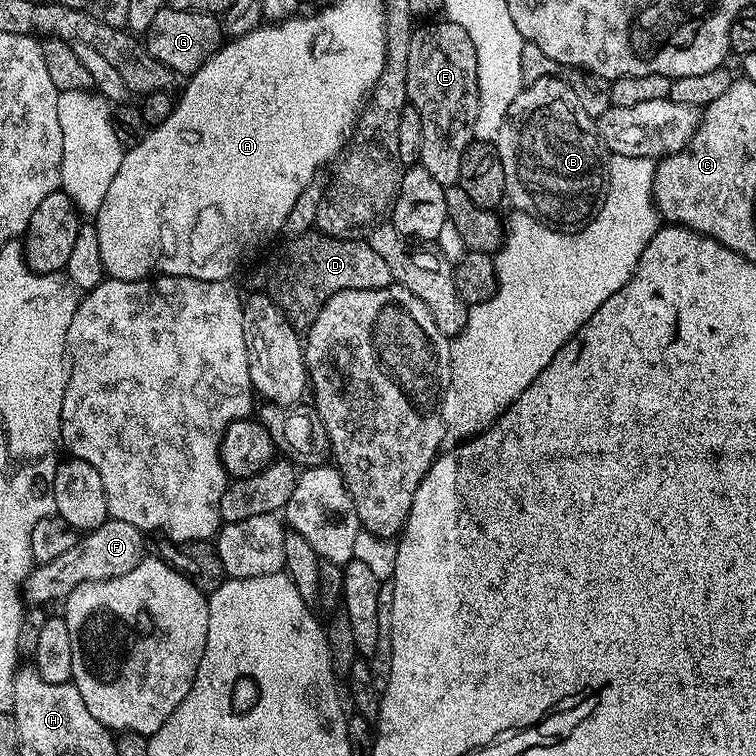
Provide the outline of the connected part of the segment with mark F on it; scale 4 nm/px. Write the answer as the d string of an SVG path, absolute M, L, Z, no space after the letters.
M104 520L92 532L83 533L66 554L54 558L54 562L33 567L32 572L24 579L22 599L28 606L48 606L51 600L63 601L78 586L86 582L102 582L110 578L118 578L122 574L130 574L138 562L146 558L144 552L145 533L138 526L130 526L130 522Z

